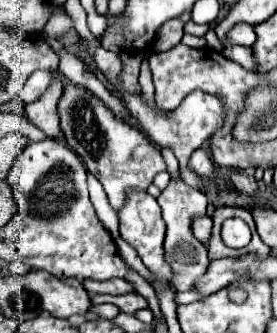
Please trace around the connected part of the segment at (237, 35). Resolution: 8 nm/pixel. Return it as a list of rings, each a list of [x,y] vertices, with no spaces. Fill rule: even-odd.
[[[234,24],[234,28],[228,30],[228,46],[242,44],[242,46],[252,46],[256,40],[256,34],[250,24]]]

